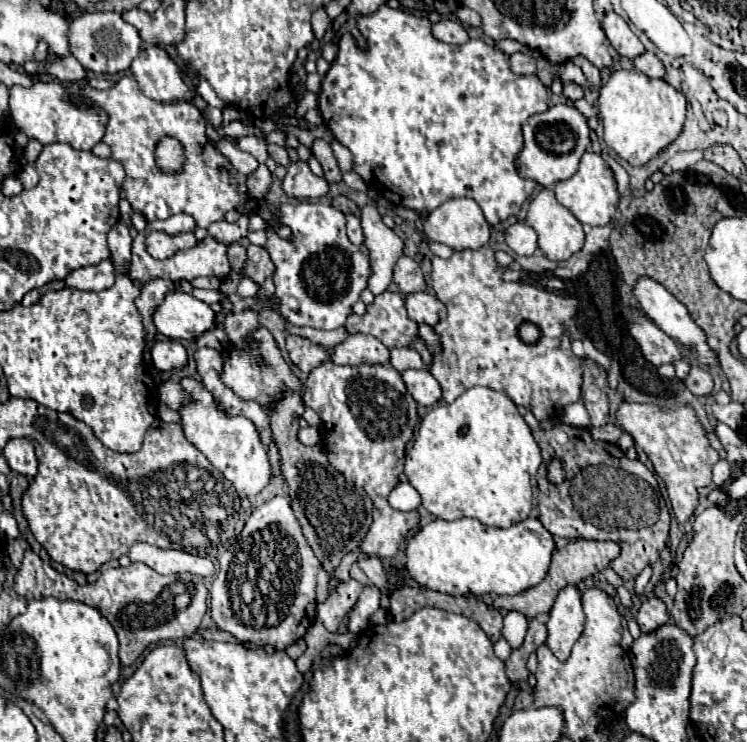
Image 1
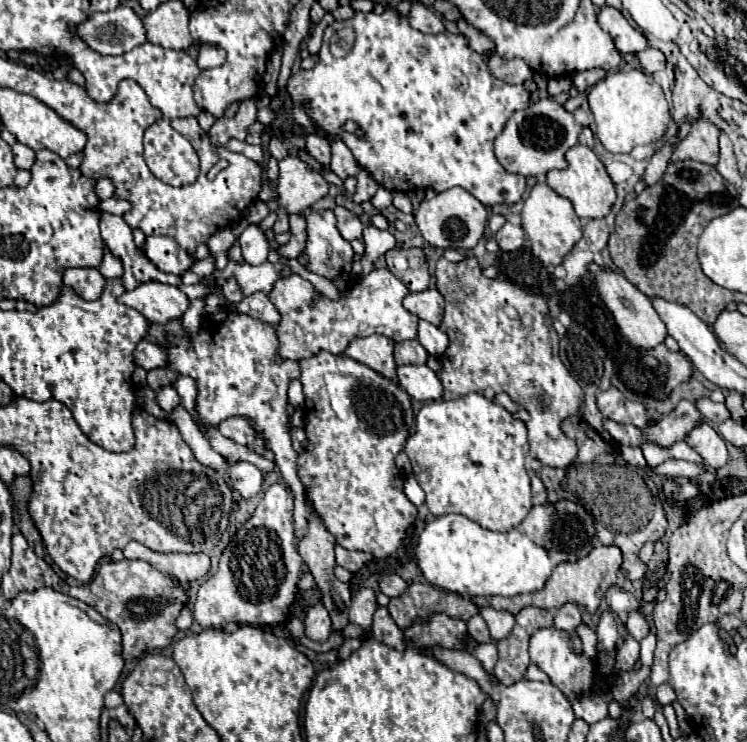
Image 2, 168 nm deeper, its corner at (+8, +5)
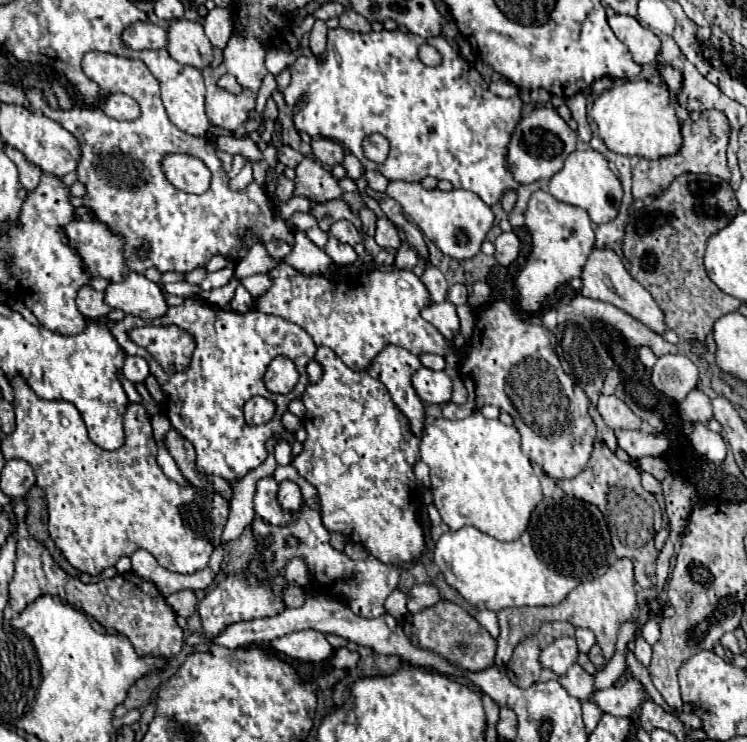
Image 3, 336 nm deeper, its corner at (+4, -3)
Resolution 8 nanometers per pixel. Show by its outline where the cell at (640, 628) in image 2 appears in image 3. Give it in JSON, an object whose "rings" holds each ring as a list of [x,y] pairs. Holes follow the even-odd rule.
{"rings":[[[636,638],[634,654],[636,654],[636,658],[638,658],[638,662],[642,666],[648,666],[650,664],[650,656],[652,656],[652,648],[650,648],[650,644],[644,638]]]}

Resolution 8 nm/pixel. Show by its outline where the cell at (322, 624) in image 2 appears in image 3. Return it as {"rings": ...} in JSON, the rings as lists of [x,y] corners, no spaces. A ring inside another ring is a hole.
{"rings":[[[316,630],[290,632],[282,638],[272,640],[270,648],[300,662],[324,662],[334,654],[334,648],[328,644],[326,636]]]}

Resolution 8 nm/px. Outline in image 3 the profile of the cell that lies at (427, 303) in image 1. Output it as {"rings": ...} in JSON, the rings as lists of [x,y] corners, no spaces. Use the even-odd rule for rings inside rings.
{"rings":[[[448,300],[444,304],[432,304],[432,306],[424,308],[422,318],[426,322],[430,322],[432,326],[436,326],[446,340],[452,340],[454,332],[456,334],[460,332],[460,320],[456,314],[456,306]]]}

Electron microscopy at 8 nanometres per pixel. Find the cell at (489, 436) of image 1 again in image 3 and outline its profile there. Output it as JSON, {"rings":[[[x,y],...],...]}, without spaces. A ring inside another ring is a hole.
{"rings":[[[472,412],[464,420],[438,418],[428,424],[420,456],[430,466],[434,504],[450,530],[474,526],[496,540],[512,542],[526,530],[532,510],[542,500],[540,480],[520,450],[516,428],[488,420],[480,412]]]}

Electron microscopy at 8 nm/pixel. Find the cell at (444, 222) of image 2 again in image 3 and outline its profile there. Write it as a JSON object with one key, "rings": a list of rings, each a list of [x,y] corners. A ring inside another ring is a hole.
{"rings":[[[390,182],[386,192],[388,196],[392,196],[402,204],[404,212],[410,216],[414,224],[418,224],[418,228],[428,240],[432,240],[444,254],[456,260],[466,260],[476,256],[490,226],[494,224],[492,210],[476,194],[468,190],[442,192],[438,188],[426,190],[420,182]]]}

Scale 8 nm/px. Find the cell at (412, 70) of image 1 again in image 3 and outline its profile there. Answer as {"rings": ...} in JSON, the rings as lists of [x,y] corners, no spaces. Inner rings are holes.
{"rings":[[[344,28],[328,32],[326,56],[298,56],[292,64],[292,82],[284,90],[284,100],[290,108],[304,98],[304,108],[294,112],[294,126],[312,138],[330,138],[344,144],[366,170],[378,170],[388,180],[420,182],[420,178],[434,176],[436,180],[450,180],[454,188],[474,192],[484,204],[500,202],[506,190],[516,190],[520,184],[506,170],[506,146],[520,120],[522,100],[500,98],[488,90],[482,76],[470,68],[462,56],[442,38],[432,38],[430,44],[442,54],[442,64],[430,68],[420,62],[418,48],[420,36],[396,32],[370,32],[358,34]],[[370,134],[382,134],[390,142],[390,154],[384,164],[368,160],[362,152],[362,140]]]}

